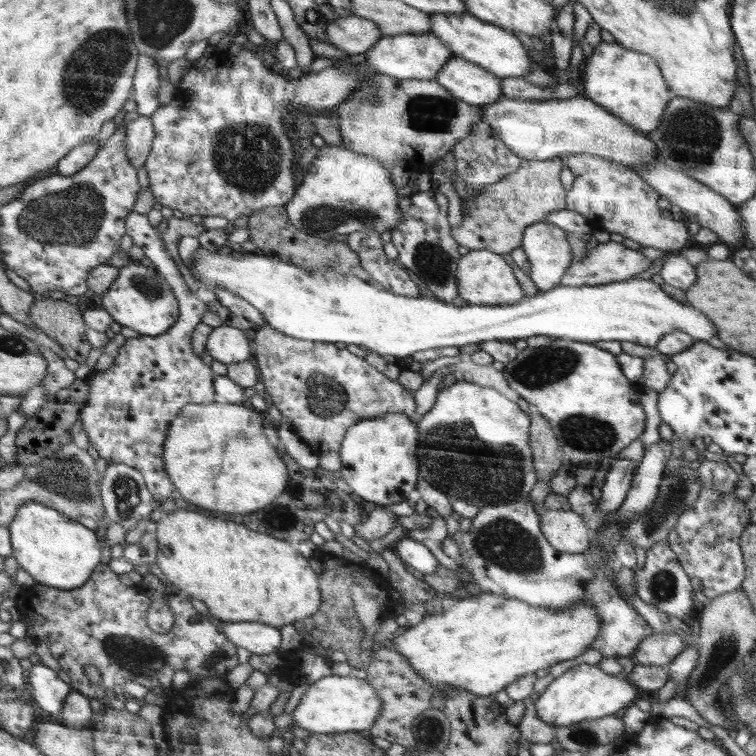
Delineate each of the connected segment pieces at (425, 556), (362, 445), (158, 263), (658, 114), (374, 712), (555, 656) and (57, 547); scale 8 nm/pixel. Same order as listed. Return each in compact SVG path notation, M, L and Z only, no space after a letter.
M409 536L399 540L392 549L404 565L411 566L422 575L433 574L440 566L438 560L424 544Z
M404 412L384 413L384 416L374 419L361 419L354 424L349 432L345 434L341 442L339 452L342 461L341 478L352 488L352 494L358 495L368 502L380 506L400 503L400 500L407 500L410 492L416 488L418 480L418 425Z
M137 212L130 213L125 218L125 232L132 238L133 245L138 246L144 252L144 261L154 265L154 268L169 283L170 290L178 298L181 304L181 317L177 318L176 324L164 334L158 336L142 335L140 337L140 366L138 366L138 338L126 339L124 345L118 349L118 355L114 357L113 365L108 370L90 370L85 377L90 383L89 404L81 412L84 430L90 438L90 444L99 452L109 464L127 464L142 473L142 478L146 483L146 488L150 491L155 500L164 502L176 495L174 482L170 481L170 476L164 469L164 440L168 436L170 423L184 406L194 404L210 404L216 400L216 390L214 390L214 372L210 366L202 362L200 356L194 354L192 350L192 332L194 328L202 322L202 314L206 312L206 304L200 302L195 294L192 294L182 280L182 274L172 260L170 253L164 248L164 240L160 238L160 230L152 228L146 220L144 214Z
M602 42L582 66L584 96L605 107L622 121L646 134L658 129L669 103L676 97L654 58L618 45Z
M349 674L330 675L310 683L300 703L292 712L294 724L312 733L348 733L368 730L377 722L382 713L382 698L374 685Z
M480 592L480 595L464 596L448 606L441 613L424 615L415 626L402 634L396 634L388 646L402 653L414 671L430 681L439 692L452 693L451 688L466 689L476 695L494 696L516 678L528 673L536 673L541 668L551 668L558 662L582 656L591 649L591 645L601 636L598 607L592 601L580 599L564 609L530 606L524 601L492 592Z
M40 502L26 504L9 527L14 557L35 580L58 589L77 589L90 582L102 563L100 536L56 508Z

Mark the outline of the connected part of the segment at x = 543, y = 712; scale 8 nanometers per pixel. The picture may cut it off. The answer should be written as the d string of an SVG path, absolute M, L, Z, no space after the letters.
M576 664L555 678L540 694L536 705L536 717L544 723L557 727L572 725L586 719L614 715L620 708L630 706L638 698L638 690L626 677L607 674L598 664Z

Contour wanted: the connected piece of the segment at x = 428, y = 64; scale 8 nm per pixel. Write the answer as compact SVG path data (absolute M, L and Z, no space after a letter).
M432 33L400 34L397 36L384 36L377 44L366 53L364 63L372 66L376 72L400 80L421 79L432 81L438 76L446 64L455 58L451 50L438 35Z

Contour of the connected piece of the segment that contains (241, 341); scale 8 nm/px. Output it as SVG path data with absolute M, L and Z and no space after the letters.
M228 325L213 328L205 348L213 360L218 360L225 365L248 360L252 356L252 344L246 332Z

